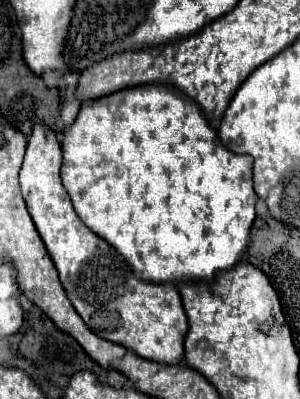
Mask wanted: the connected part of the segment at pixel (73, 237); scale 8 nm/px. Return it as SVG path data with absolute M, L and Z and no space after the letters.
M37 123L27 143L19 181L27 209L33 215L41 239L45 239L47 253L55 263L69 301L97 337L123 345L149 361L165 365L181 363L187 317L177 289L165 283L135 279L115 249L85 227L85 223L75 215L71 199L61 183L61 163L63 155L55 133Z

